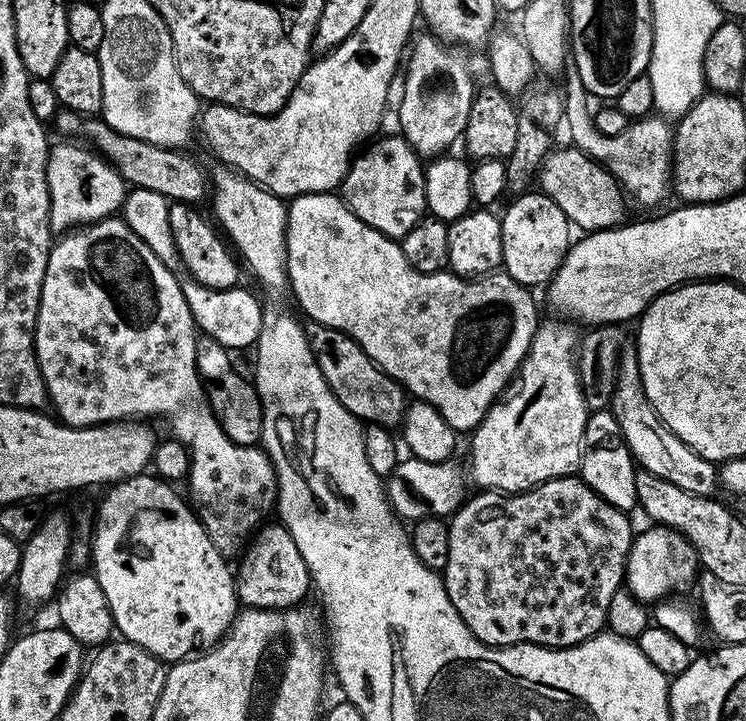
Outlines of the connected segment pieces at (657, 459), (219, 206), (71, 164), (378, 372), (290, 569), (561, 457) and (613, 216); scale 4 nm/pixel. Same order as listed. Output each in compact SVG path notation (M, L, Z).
M628 342L620 349L620 365L616 374L616 385L612 395L610 411L618 422L618 430L622 430L622 438L630 450L632 459L641 469L656 475L666 482L673 483L680 490L691 495L715 497L718 492L718 468L713 461L702 458L678 434L674 434L662 422L662 418L654 410L650 398L646 398L642 378L640 377L640 360L636 356L635 343Z
M216 166L216 169L213 167L210 172L211 204L216 211L215 219L223 235L231 241L242 260L244 255L243 263L245 265L248 263L252 267L257 282L268 292L285 291L288 288L288 263L284 237L288 209L285 201L274 193L267 192L252 180L247 180L239 172L227 166Z
M80 142L53 143L46 162L46 186L50 194L50 218L53 233L63 234L86 224L117 215L130 188L115 166L99 152Z
M315 322L305 323L304 332L308 335L310 350L318 362L318 370L322 370L322 378L326 378L334 398L338 398L338 402L342 402L352 416L365 425L381 424L383 428L390 429L395 429L403 421L405 389L370 359L357 340L342 330Z
M278 522L263 525L254 535L241 555L234 583L237 599L241 605L258 609L282 609L299 605L312 586L305 559L290 532Z
M552 319L556 320L548 320L545 324L543 321L536 329L528 356L520 366L516 393L509 400L504 398L493 404L482 423L471 433L472 453L468 456L468 468L472 471L472 480L477 484L477 489L525 492L547 480L571 476L579 469L590 409L588 401L584 399L580 376L576 373L578 332L572 329L575 327L571 323L563 319Z
M567 146L559 152L553 150L544 158L538 172L538 188L549 196L566 214L573 225L585 233L599 232L602 228L615 228L625 219L621 189L603 164L589 158L575 146Z

